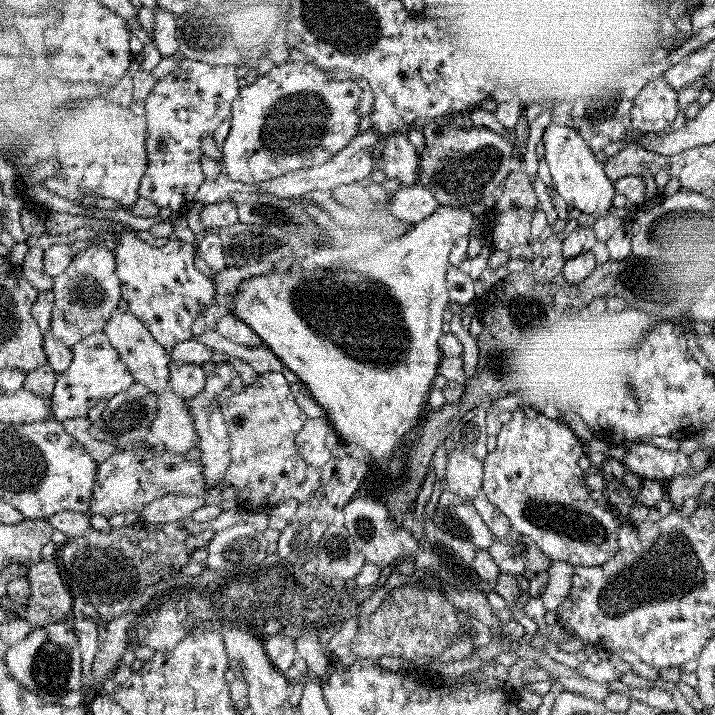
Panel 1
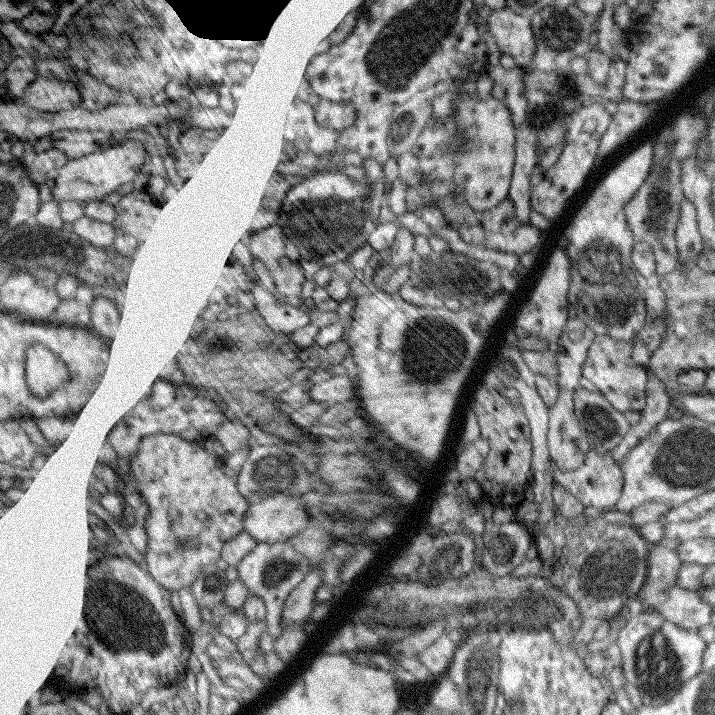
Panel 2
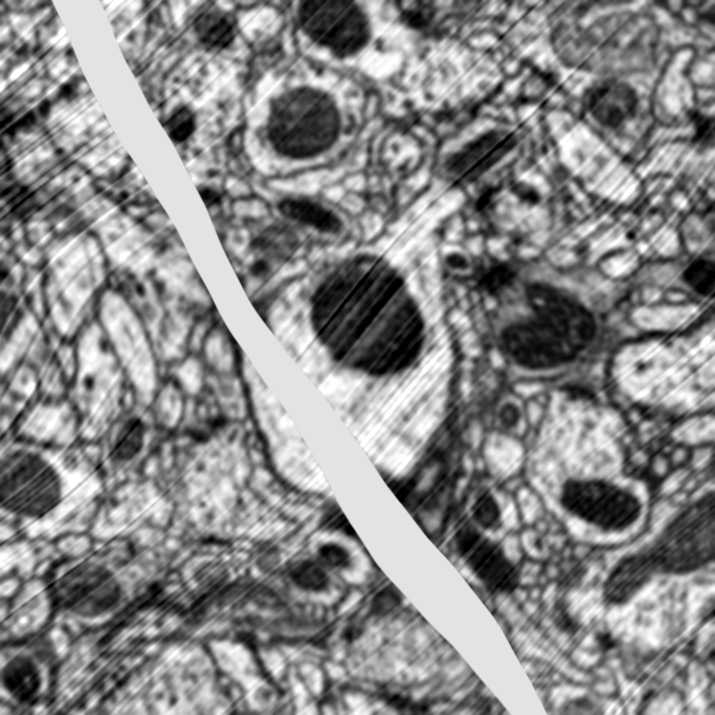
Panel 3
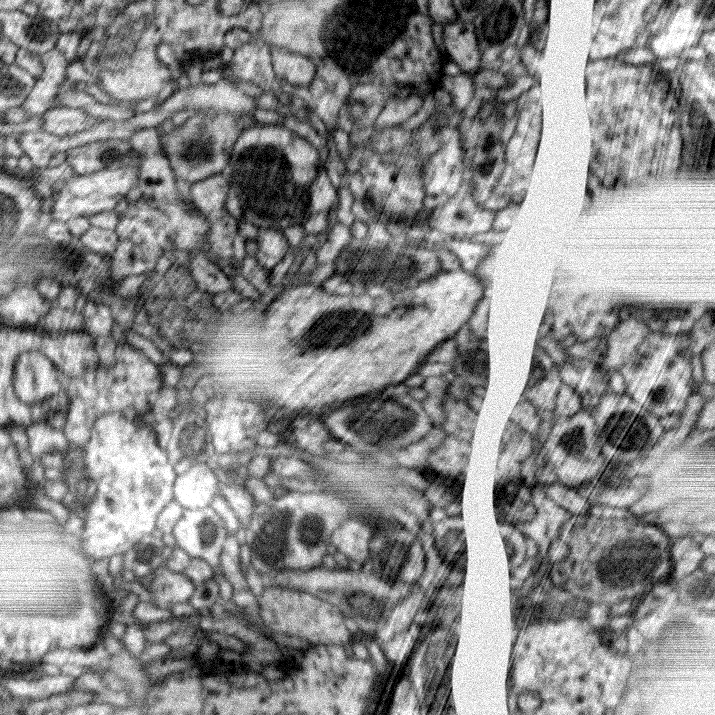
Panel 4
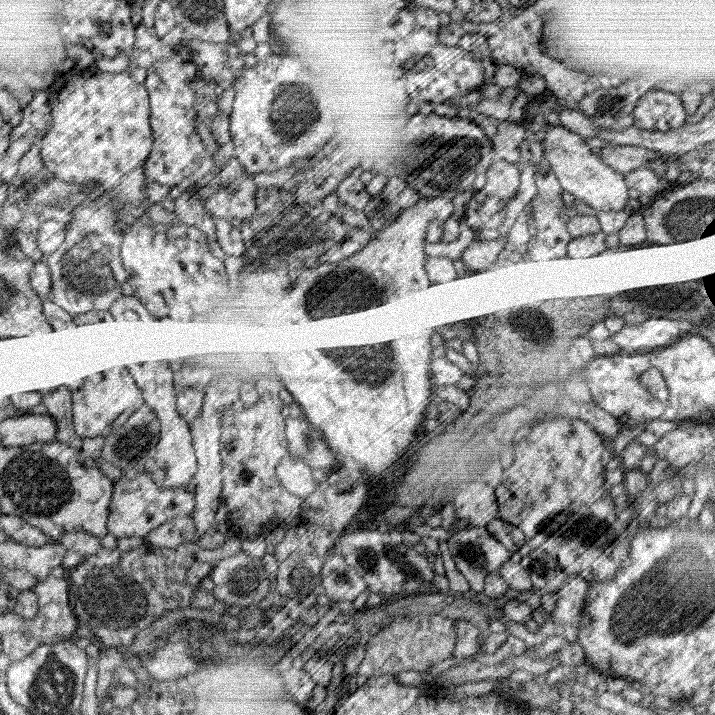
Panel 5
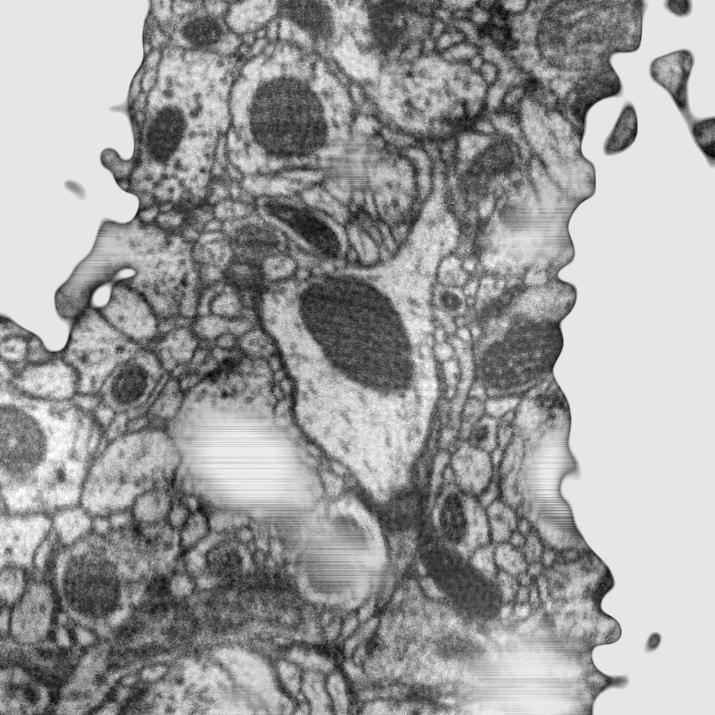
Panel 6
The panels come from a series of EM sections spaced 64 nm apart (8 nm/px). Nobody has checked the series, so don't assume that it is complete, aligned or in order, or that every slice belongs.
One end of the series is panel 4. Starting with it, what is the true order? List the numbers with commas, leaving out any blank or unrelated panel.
4, 2, 5, 1, 3, 6

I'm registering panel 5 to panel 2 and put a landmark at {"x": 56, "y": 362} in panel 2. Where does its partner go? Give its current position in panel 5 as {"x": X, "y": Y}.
{"x": 638, "y": 378}

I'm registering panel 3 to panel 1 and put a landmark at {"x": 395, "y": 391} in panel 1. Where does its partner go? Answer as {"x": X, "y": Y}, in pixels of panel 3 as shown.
{"x": 405, "y": 387}

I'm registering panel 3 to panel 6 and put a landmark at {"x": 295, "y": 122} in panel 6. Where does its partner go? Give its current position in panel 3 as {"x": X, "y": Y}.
{"x": 310, "y": 126}

